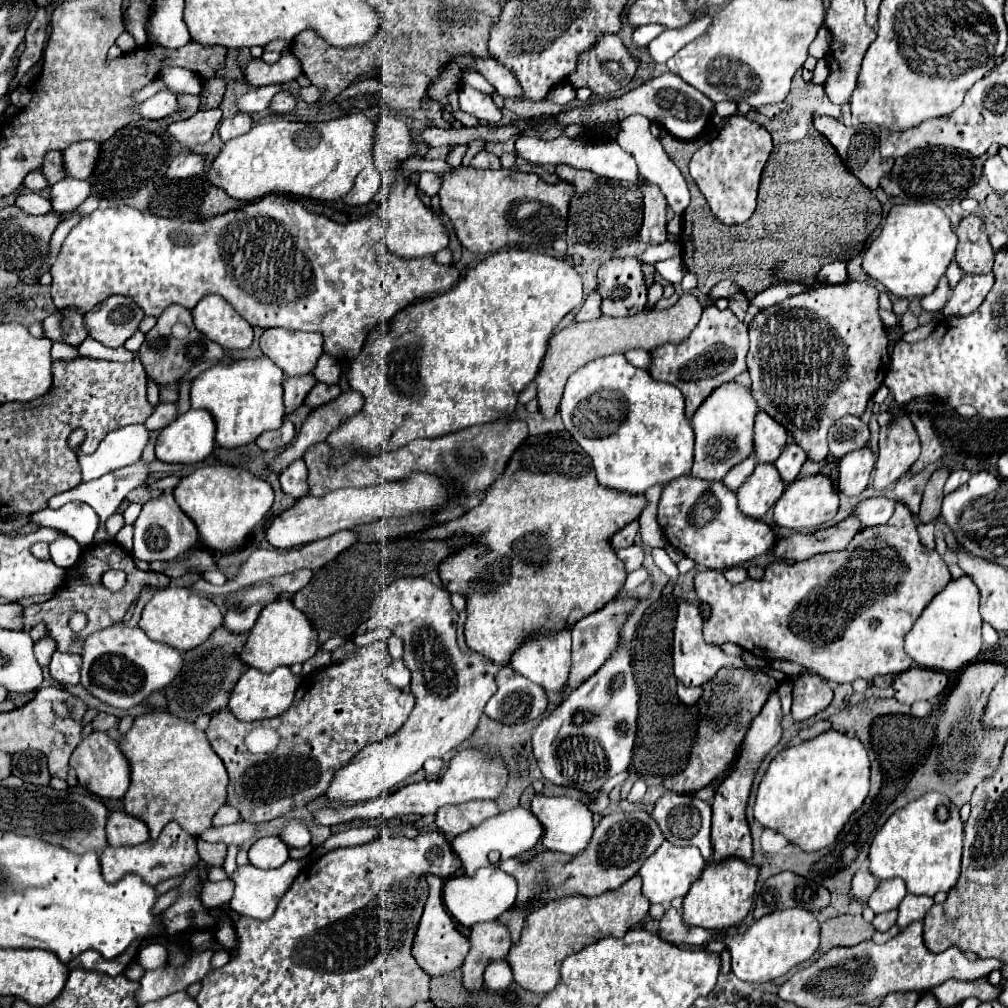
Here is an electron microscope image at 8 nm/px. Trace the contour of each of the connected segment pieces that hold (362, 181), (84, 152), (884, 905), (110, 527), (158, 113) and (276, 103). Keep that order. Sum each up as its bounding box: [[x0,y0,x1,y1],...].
[[342,166,380,206],[62,142,100,180],[868,878,906,914],[104,512,124,538],[136,88,178,120],[268,90,296,114]]

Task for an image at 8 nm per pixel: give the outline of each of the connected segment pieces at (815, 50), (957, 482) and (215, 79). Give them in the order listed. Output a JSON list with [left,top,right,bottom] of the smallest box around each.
[[808,26,832,58],[944,470,970,492],[202,74,226,108]]

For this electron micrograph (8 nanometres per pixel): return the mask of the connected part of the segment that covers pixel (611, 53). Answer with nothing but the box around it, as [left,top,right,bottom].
[566,34,638,96]

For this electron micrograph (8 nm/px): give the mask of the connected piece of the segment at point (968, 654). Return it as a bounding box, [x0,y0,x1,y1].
[904,576,982,672]

